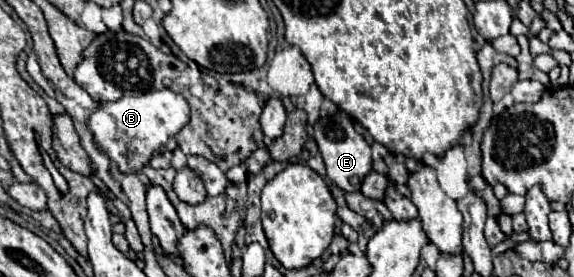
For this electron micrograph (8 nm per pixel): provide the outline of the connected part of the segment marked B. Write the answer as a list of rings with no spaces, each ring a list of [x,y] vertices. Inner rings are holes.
[[[160,89],[134,97],[120,97],[118,101],[104,101],[96,111],[90,113],[88,131],[94,137],[96,147],[116,163],[120,173],[138,173],[142,171],[152,153],[166,145],[182,127],[190,121],[190,105],[184,95],[172,89]]]

